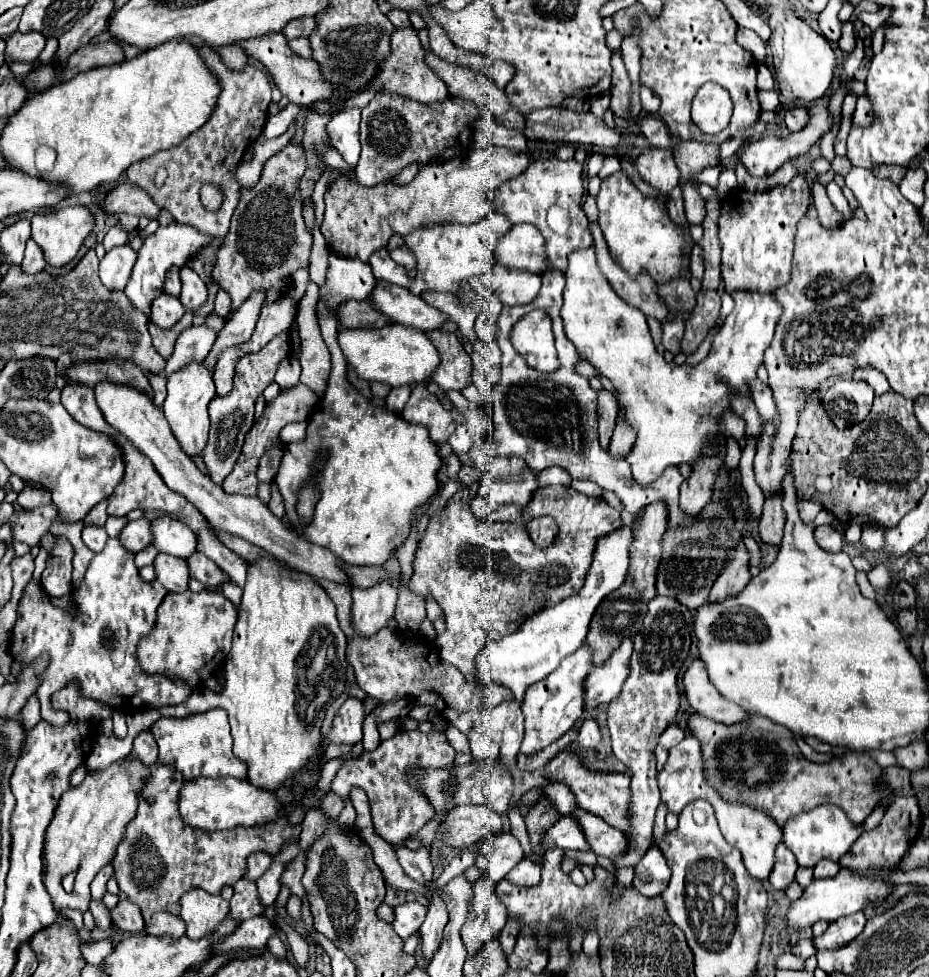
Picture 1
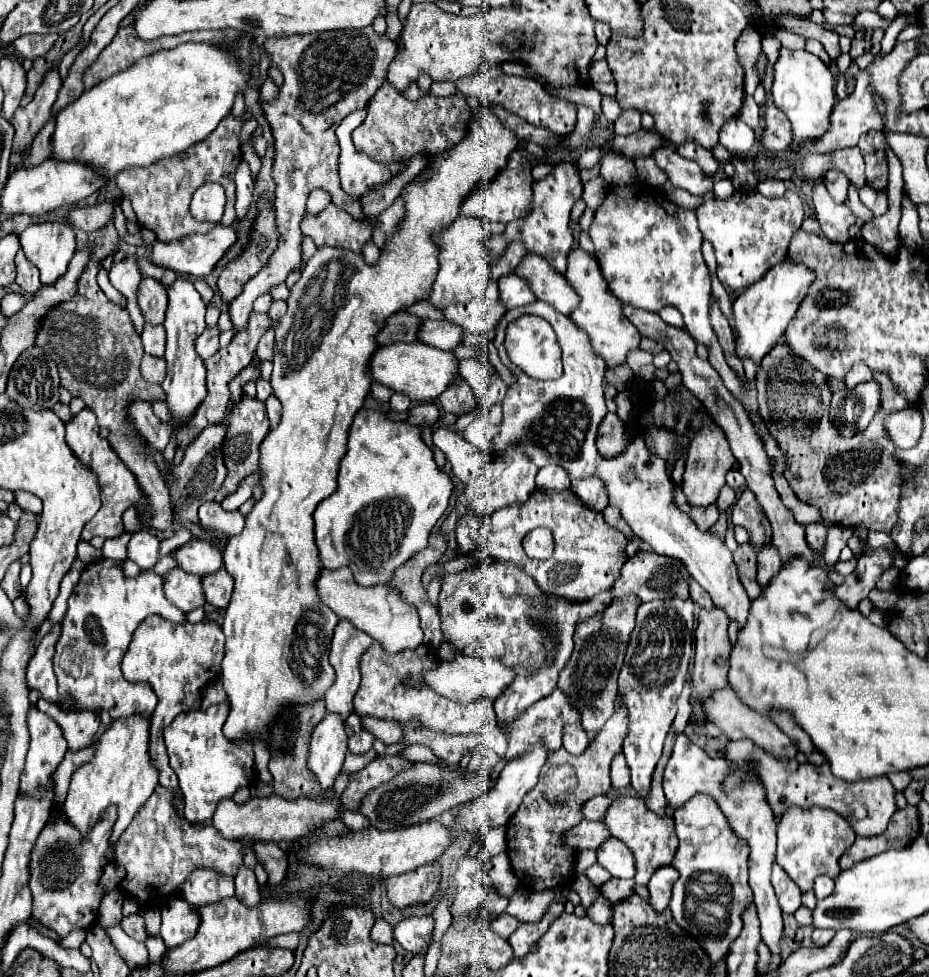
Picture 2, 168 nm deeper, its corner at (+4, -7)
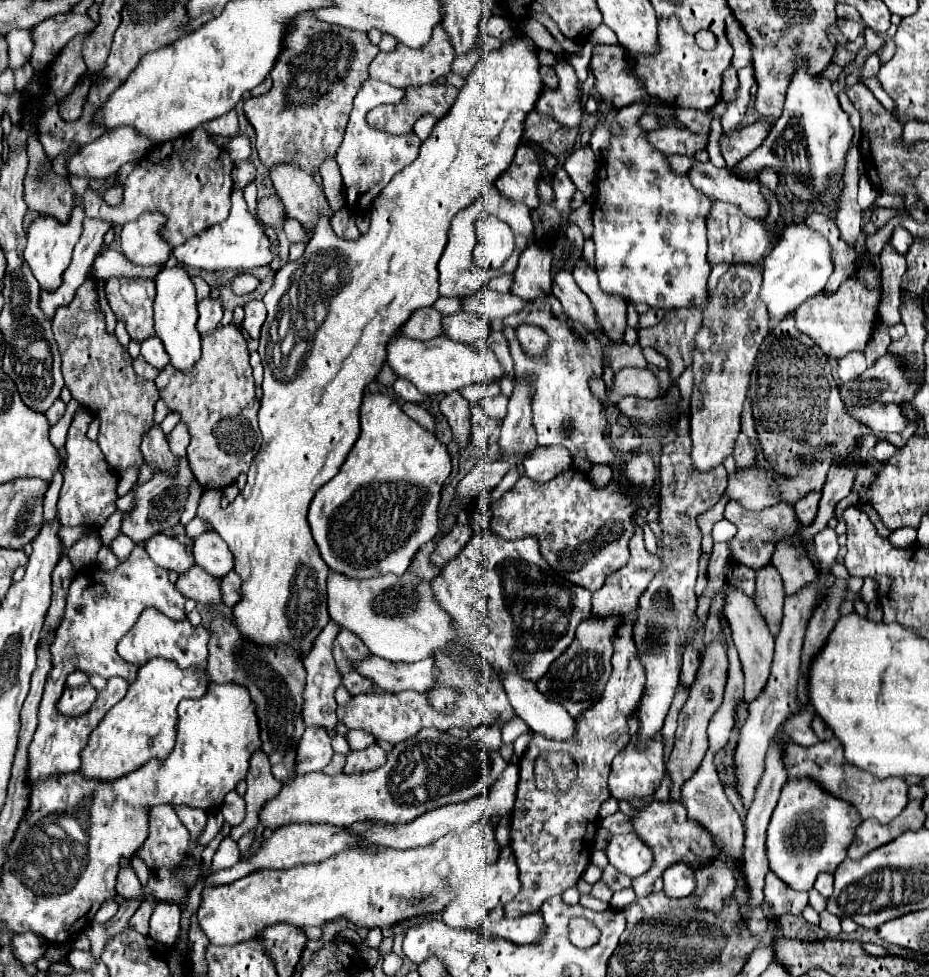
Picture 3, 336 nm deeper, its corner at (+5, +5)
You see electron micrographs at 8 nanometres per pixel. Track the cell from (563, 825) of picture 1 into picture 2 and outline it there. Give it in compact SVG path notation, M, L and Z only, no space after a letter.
M580 821L562 835L562 843L574 851L582 851L596 849L606 837L610 837L610 833L606 833L606 827L600 821Z

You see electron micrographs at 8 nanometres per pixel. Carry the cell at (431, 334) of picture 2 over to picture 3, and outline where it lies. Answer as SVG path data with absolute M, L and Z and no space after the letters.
M455 313L445 317L445 335L461 343L481 343L491 333L491 321L475 313Z

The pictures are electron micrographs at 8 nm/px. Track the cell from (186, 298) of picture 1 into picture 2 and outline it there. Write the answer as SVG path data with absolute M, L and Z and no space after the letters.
M176 279L168 287L168 311L166 311L166 363L168 363L168 375L162 383L162 389L166 393L166 403L170 409L170 425L172 427L184 427L194 417L196 409L206 399L206 367L204 361L194 351L194 339L206 329L204 323L206 315L206 303L202 301L200 293L194 289L194 285L188 279Z

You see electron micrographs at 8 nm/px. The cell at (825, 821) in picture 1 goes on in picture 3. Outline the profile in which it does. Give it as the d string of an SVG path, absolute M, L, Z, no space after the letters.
M809 777L787 779L787 783L781 789L779 803L771 815L771 823L767 827L765 853L767 853L769 869L789 887L793 887L797 891L809 891L819 873L833 873L839 867L839 863L847 857L847 849L849 849L849 845L855 837L855 829L861 821L863 819L861 819L859 811L851 803L827 793L817 781L813 781Z

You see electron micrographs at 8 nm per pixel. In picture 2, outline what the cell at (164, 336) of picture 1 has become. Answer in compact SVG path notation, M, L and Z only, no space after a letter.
M148 353L142 357L142 377L150 383L162 383L166 377L166 361L164 357L150 357Z

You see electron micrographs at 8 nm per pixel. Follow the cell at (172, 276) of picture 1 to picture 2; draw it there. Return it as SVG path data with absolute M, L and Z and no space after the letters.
M152 277L142 279L140 289L138 289L138 305L140 305L142 315L148 323L160 325L164 321L166 309L168 309L166 287Z

